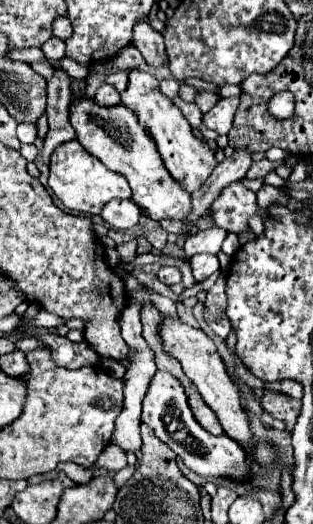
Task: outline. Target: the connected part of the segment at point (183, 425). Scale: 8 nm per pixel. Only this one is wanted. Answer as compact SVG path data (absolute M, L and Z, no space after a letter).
M157 371L153 375L153 379L149 383L149 391L145 393L145 399L143 399L141 421L145 425L149 425L155 431L155 435L163 443L167 443L185 461L185 465L191 471L195 471L203 477L215 475L215 477L231 477L237 481L249 479L249 467L247 467L245 453L239 447L239 443L227 435L215 437L195 421L195 417L189 409L185 391L173 375L165 373L165 371Z

